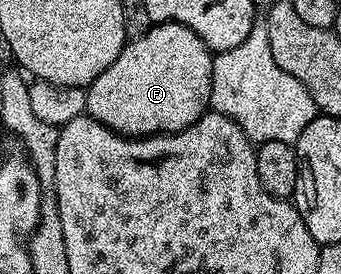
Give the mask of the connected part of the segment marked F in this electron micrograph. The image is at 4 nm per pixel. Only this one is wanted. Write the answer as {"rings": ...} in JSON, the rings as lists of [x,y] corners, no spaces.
{"rings":[[[177,21],[153,24],[146,35],[133,37],[124,46],[124,50],[87,86],[87,116],[92,117],[106,128],[124,137],[155,137],[157,133],[177,133],[190,127],[195,121],[209,112],[212,100],[212,59],[213,52],[201,37],[190,27]]]}

